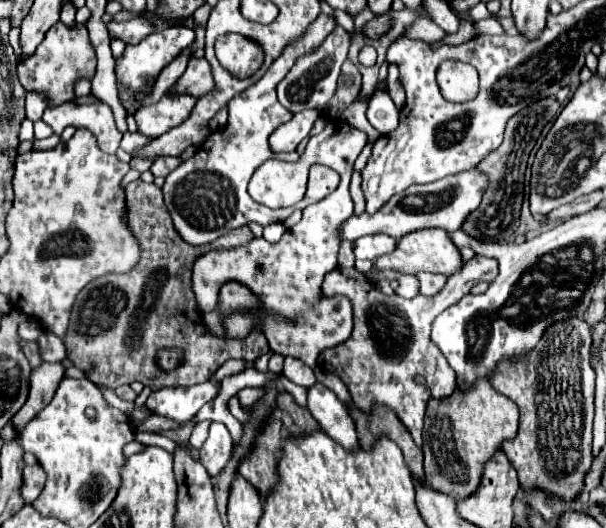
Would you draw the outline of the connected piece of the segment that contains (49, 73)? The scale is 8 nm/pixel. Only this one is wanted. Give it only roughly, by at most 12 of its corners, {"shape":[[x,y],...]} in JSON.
{"shape":[[56,21],[18,67],[48,107],[74,99],[96,53],[84,25]]}

